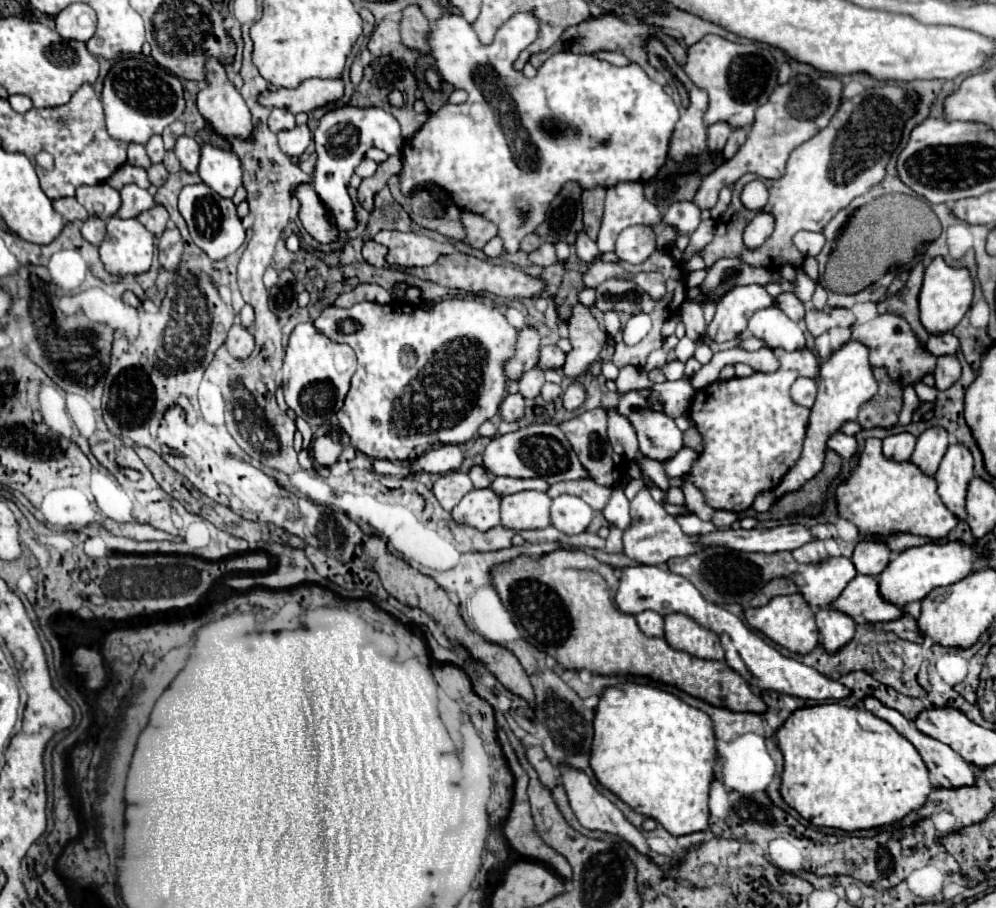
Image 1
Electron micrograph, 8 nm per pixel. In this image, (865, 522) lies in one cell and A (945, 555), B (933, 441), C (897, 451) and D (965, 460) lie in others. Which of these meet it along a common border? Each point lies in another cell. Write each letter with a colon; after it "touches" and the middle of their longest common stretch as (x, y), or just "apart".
A: touches (935, 540)
B: touches (920, 469)
C: touches (889, 457)
D: touches (942, 501)

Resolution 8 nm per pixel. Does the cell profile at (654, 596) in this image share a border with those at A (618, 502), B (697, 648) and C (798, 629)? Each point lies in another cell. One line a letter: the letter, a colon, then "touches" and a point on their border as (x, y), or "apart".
A: apart
B: touches (704, 628)
C: touches (752, 628)

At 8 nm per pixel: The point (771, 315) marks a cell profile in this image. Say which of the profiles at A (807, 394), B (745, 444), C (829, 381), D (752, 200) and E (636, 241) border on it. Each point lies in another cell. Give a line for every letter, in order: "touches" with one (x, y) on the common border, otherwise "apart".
A: apart
B: touches (791, 350)
C: apart
D: apart
E: apart

